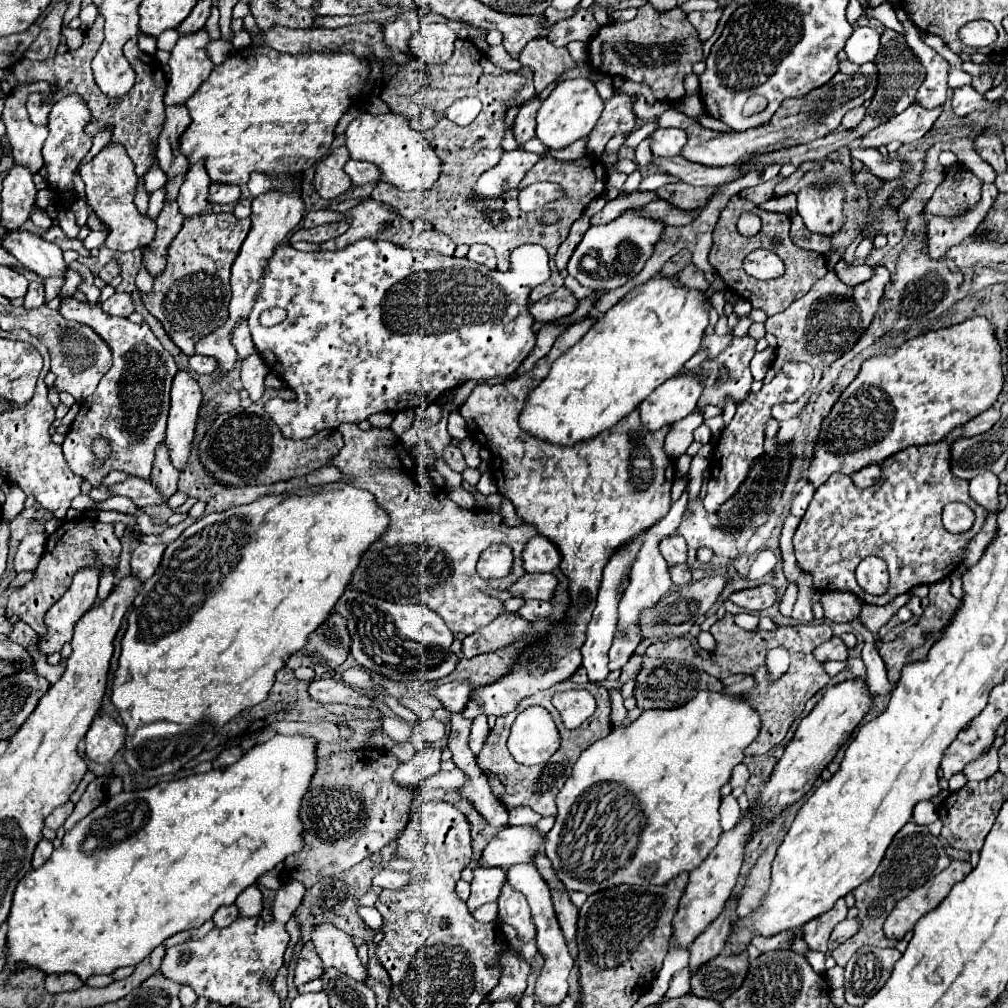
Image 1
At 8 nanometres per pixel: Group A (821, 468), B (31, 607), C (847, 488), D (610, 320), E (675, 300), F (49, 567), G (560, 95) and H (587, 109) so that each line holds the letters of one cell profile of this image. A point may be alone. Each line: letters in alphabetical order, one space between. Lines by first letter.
A
B F
C
D E
G H

